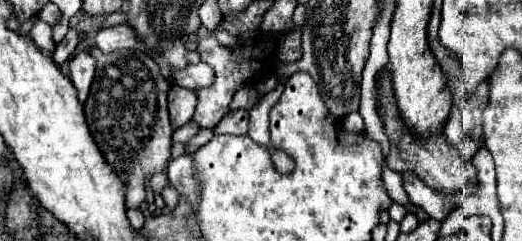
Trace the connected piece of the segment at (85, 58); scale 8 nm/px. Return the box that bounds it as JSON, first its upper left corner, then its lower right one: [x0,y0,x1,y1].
[68,53,96,103]

